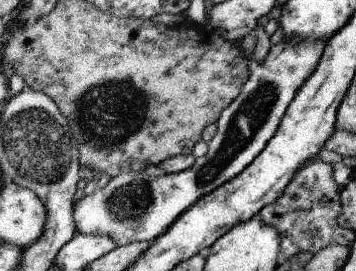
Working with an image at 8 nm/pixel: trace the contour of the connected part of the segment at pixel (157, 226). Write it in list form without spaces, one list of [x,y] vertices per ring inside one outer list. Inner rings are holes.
[[[276,37],[263,63],[249,61],[249,77],[243,83],[239,97],[234,99],[231,105],[221,112],[217,121],[217,132],[208,142],[208,153],[206,155],[198,157],[191,169],[186,169],[181,173],[156,177],[148,175],[145,171],[133,173],[126,170],[117,177],[111,178],[111,181],[103,189],[95,188],[91,195],[85,194],[83,199],[75,201],[73,219],[77,233],[109,235],[119,246],[126,246],[133,242],[151,242],[155,237],[165,233],[171,227],[171,223],[183,211],[187,211],[195,201],[201,199],[204,195],[237,177],[265,149],[267,142],[279,129],[281,119],[283,119],[291,101],[297,95],[297,91],[313,75],[326,45],[327,39],[323,39],[323,41],[305,39],[301,43],[291,45],[291,43],[287,43],[287,39]]]

